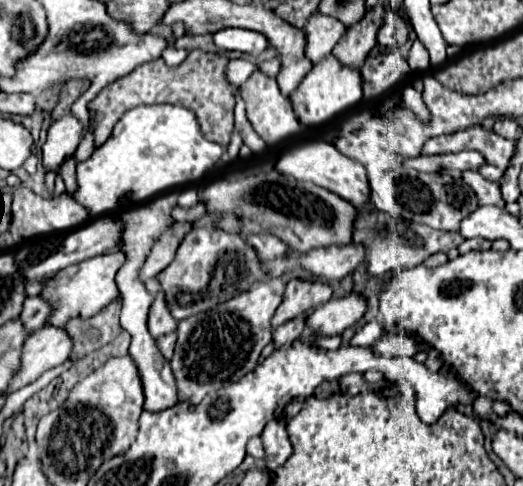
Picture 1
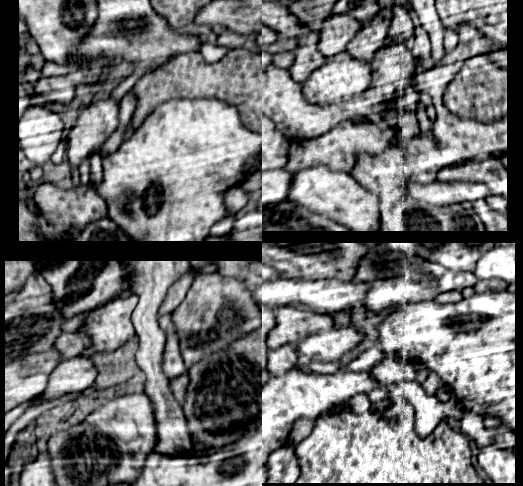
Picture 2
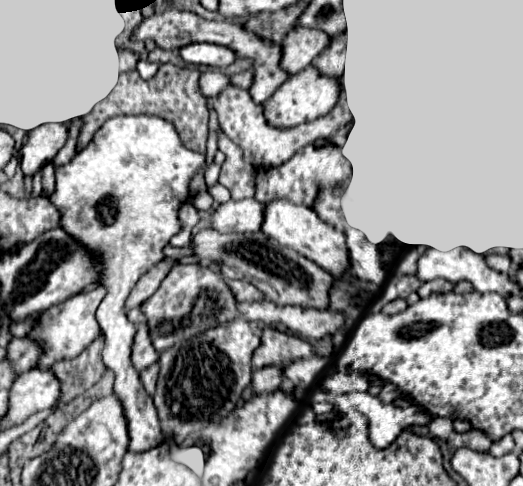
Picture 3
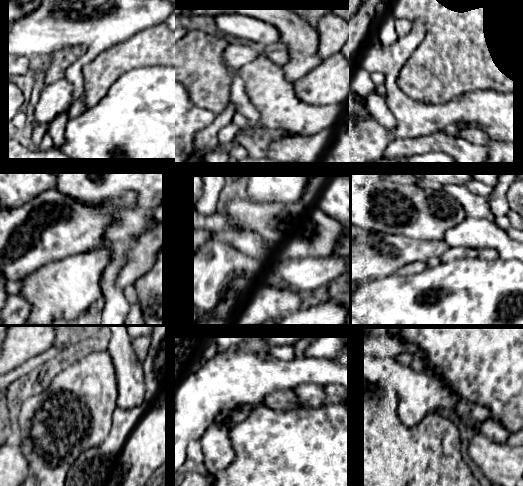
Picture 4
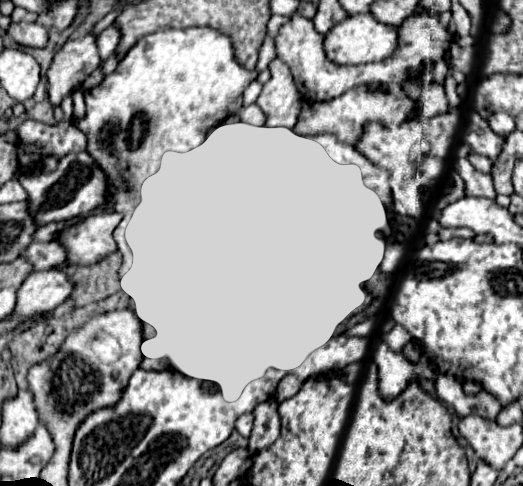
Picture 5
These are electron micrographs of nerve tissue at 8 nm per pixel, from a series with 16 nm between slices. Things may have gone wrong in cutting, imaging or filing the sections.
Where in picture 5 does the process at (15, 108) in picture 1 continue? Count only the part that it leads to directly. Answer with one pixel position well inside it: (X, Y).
(35, 36)

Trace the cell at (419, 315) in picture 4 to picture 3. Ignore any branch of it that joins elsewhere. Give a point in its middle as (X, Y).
(475, 362)

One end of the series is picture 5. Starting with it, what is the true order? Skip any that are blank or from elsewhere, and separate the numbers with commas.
5, 2, 3, 1, 4

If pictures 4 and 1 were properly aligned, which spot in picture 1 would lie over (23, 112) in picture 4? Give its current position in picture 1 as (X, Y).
(32, 153)

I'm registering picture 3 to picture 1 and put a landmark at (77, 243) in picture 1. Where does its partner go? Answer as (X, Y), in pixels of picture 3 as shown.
(60, 280)

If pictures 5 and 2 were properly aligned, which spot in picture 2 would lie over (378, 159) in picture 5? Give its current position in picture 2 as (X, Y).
(369, 184)

